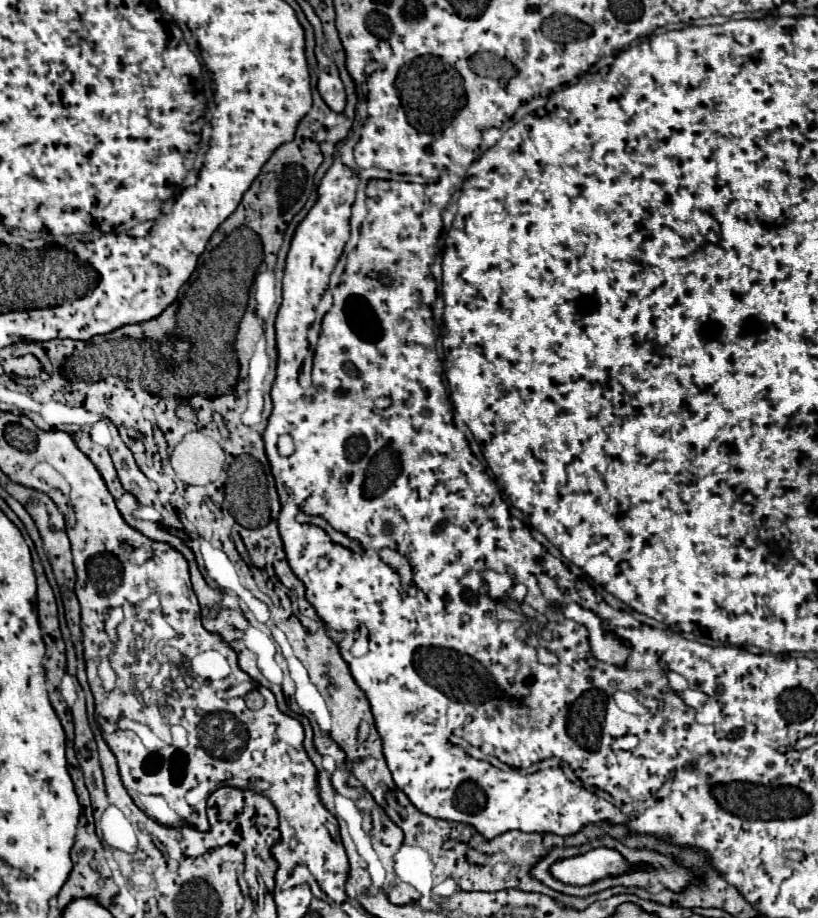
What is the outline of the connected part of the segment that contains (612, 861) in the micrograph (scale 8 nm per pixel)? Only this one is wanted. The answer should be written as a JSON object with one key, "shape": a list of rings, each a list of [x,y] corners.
{"shape":[[[594,848],[582,856],[556,862],[552,866],[552,874],[554,874],[554,878],[558,878],[564,884],[584,886],[584,884],[590,884],[604,876],[622,874],[628,868],[630,866],[616,850]]]}

